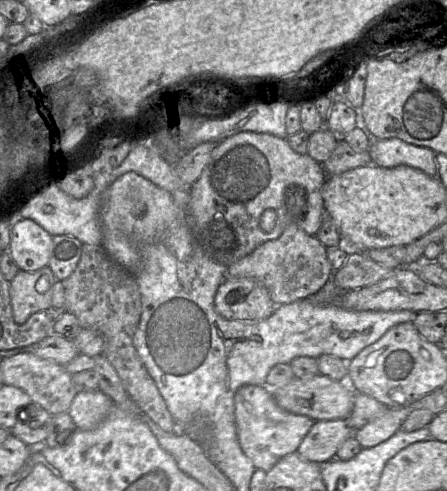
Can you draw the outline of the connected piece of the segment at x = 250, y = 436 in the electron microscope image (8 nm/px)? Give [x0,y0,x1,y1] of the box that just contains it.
[234,385,314,472]

